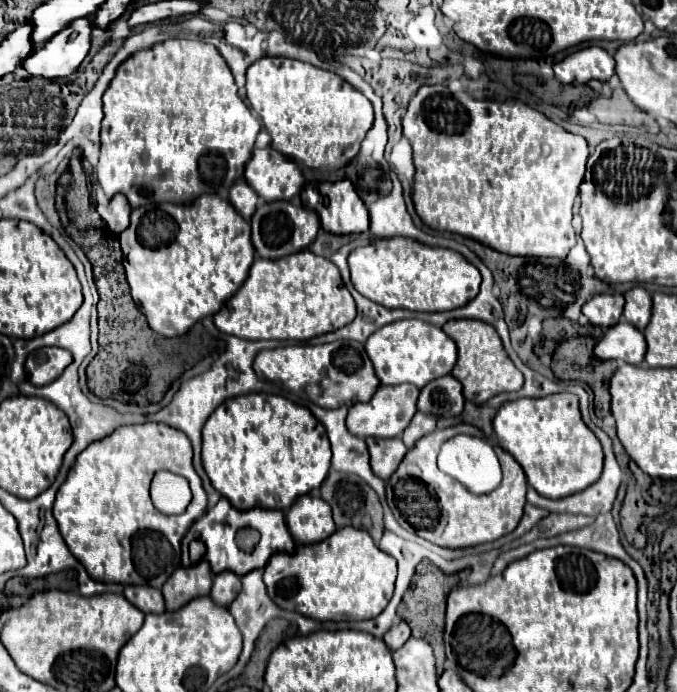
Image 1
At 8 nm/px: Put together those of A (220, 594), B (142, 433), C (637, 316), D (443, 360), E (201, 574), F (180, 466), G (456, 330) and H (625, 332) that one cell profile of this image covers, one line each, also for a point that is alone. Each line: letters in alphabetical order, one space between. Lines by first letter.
A
B F
C
D
E
G
H

